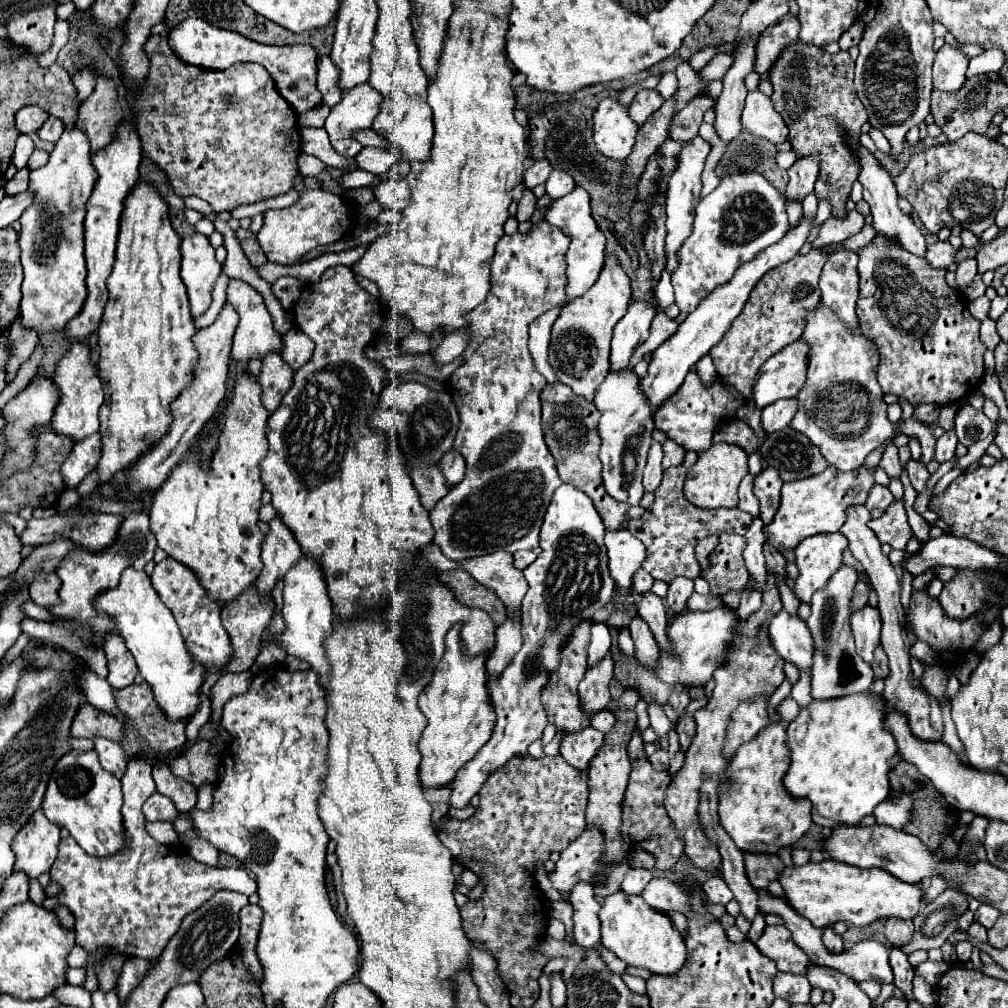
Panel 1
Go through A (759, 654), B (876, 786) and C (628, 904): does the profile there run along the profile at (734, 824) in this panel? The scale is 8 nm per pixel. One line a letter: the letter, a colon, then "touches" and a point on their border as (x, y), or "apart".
A: touches (727, 776)
B: touches (788, 768)
C: apart

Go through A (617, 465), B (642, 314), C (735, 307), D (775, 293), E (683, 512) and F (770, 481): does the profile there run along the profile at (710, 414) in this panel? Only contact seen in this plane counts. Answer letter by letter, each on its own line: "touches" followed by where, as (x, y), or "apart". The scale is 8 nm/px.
A: touches (653, 420)
B: apart
C: touches (676, 390)
D: touches (733, 387)
E: touches (693, 450)
F: apart

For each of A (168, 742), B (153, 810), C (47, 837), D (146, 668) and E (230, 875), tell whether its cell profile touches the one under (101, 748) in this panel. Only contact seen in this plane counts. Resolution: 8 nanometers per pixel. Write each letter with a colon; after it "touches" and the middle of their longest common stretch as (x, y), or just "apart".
A: touches (123, 752)
B: apart
C: apart
D: apart
E: touches (125, 771)

